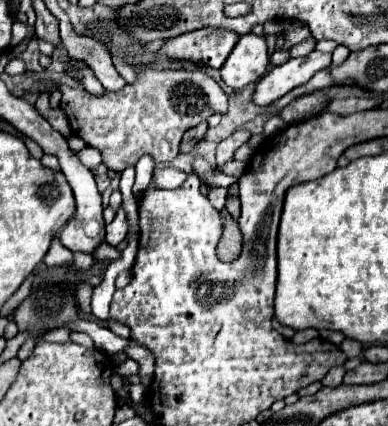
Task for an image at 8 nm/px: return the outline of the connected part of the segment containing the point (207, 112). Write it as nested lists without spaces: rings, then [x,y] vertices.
[[[138,64],[134,84],[126,84],[118,92],[104,92],[102,96],[92,96],[80,84],[58,86],[62,92],[60,108],[64,110],[72,134],[80,136],[88,146],[100,150],[102,162],[112,172],[122,172],[128,166],[148,154],[152,160],[170,162],[178,156],[178,146],[182,134],[208,120],[212,114],[226,112],[228,98],[224,90],[200,70],[158,70],[152,66]]]

